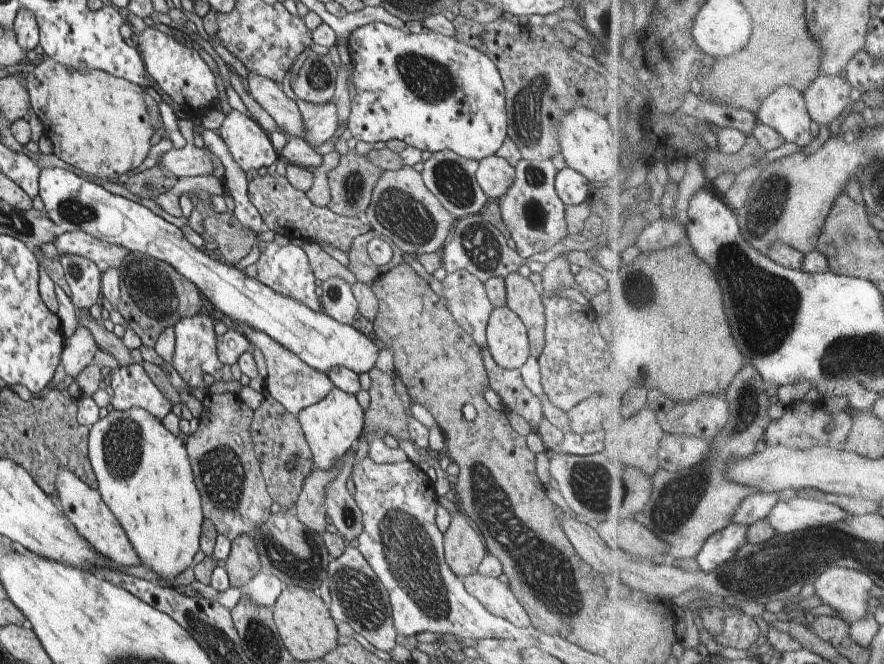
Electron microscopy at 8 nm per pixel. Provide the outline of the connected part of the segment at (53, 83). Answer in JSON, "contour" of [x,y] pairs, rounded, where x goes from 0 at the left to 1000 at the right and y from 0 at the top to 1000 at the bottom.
{"contour":[[[57,86],[50,87],[43,99],[27,104],[27,116],[31,120],[34,160],[50,191],[49,203],[59,212],[60,232],[72,244],[98,262],[132,274],[138,262],[156,253],[166,238],[176,203],[163,151],[164,134],[157,127],[115,105],[93,108],[69,98]]]}

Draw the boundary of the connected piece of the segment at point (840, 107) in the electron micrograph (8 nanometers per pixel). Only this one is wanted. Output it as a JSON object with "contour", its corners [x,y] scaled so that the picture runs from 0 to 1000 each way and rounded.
{"contour":[[[934,111],[925,116],[911,139],[921,181],[931,190],[954,178],[966,155],[966,133],[959,117]]]}

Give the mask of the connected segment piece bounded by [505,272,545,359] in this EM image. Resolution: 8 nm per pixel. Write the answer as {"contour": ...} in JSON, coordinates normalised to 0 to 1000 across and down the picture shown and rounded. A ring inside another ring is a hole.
{"contour":[[[587,410],[571,419],[574,461],[590,480],[598,509],[600,533],[610,539],[617,520],[617,464],[611,435]]]}

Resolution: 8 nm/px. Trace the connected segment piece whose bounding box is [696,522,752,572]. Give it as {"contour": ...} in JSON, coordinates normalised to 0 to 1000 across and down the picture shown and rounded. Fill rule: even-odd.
{"contour":[[[830,786],[801,812],[796,828],[787,839],[793,855],[801,861],[830,843],[842,822],[848,819],[848,789]]]}

